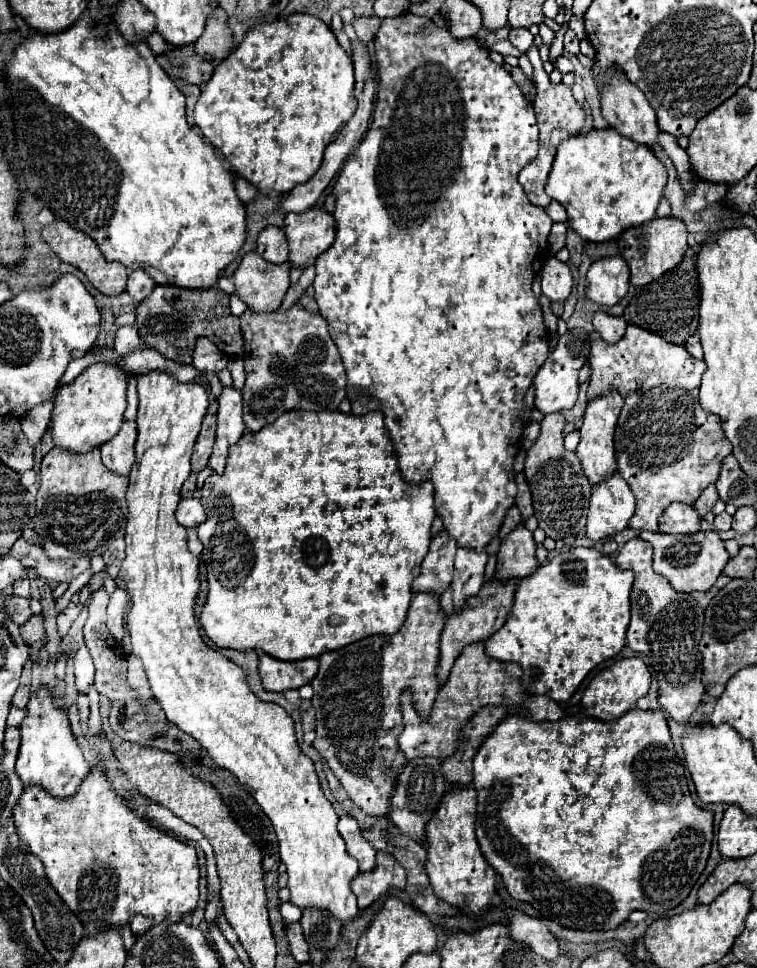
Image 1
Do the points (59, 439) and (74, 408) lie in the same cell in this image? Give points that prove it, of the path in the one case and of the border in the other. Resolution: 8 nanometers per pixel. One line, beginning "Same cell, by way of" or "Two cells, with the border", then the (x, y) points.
Same cell, by way of (61, 424)

